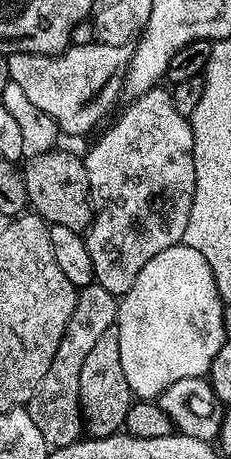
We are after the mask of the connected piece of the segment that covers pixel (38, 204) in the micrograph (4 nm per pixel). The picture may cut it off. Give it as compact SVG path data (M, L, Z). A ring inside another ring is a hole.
M54 149L47 153L28 156L21 176L25 182L25 197L32 214L50 225L64 225L79 232L89 230L93 208L89 202L89 182L84 158L80 154Z

